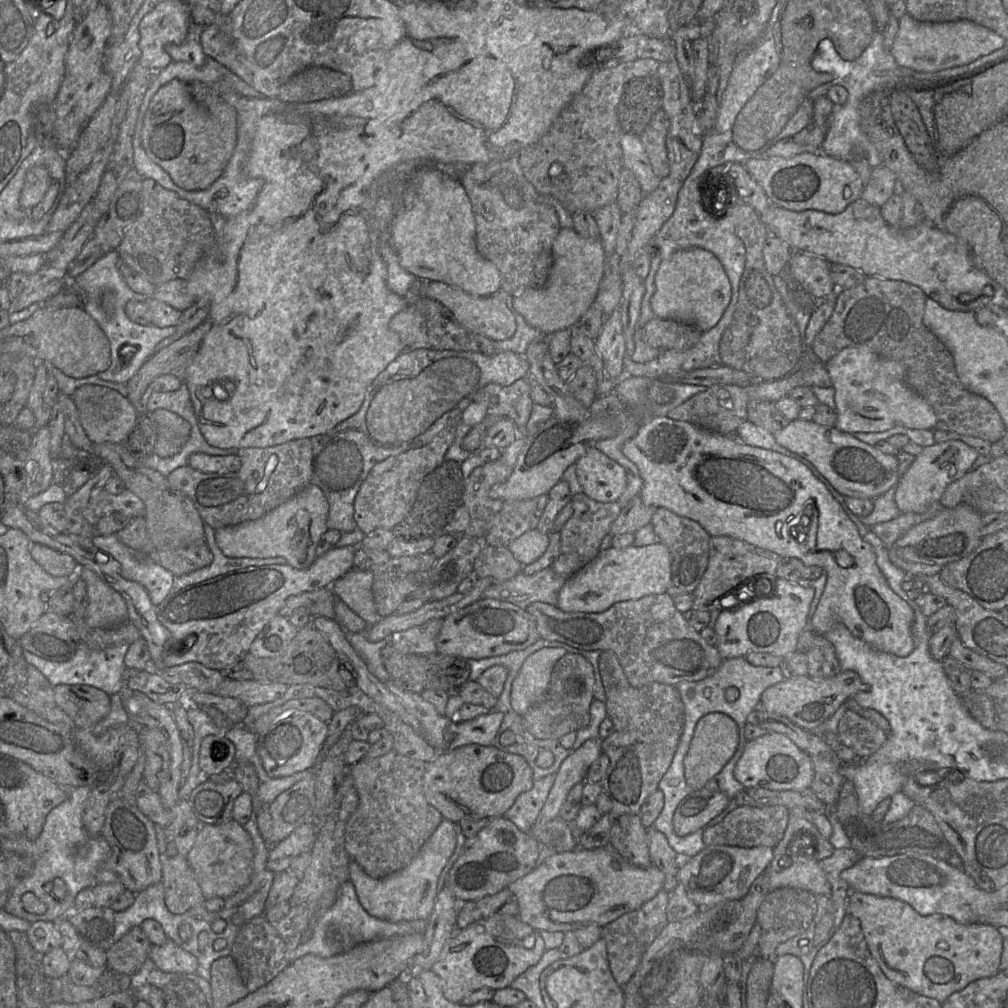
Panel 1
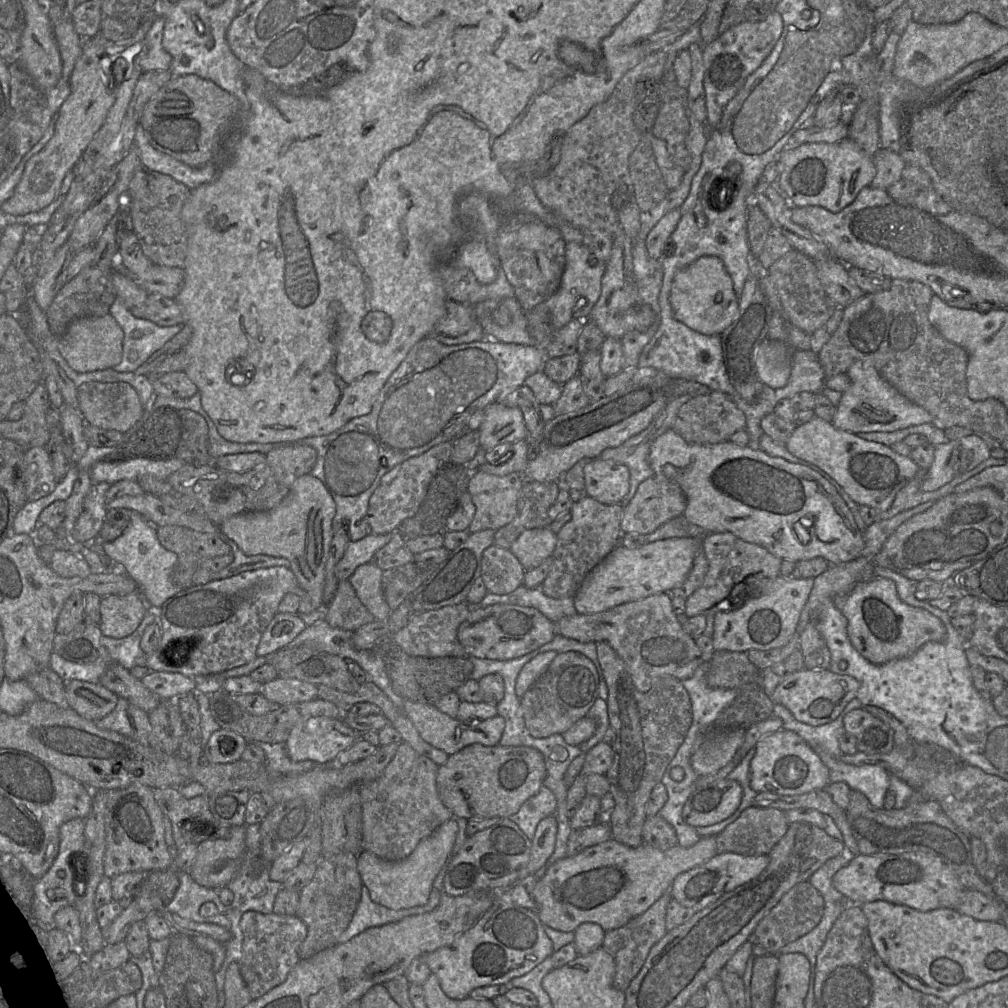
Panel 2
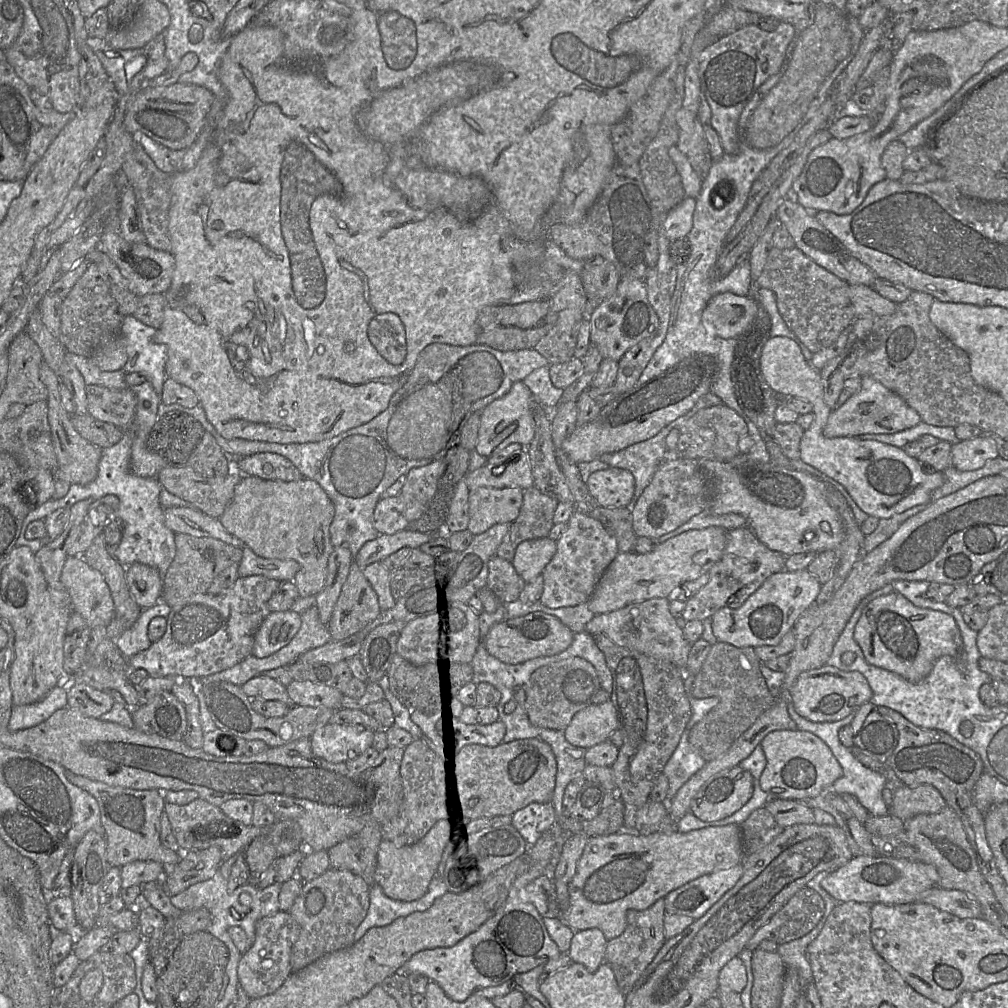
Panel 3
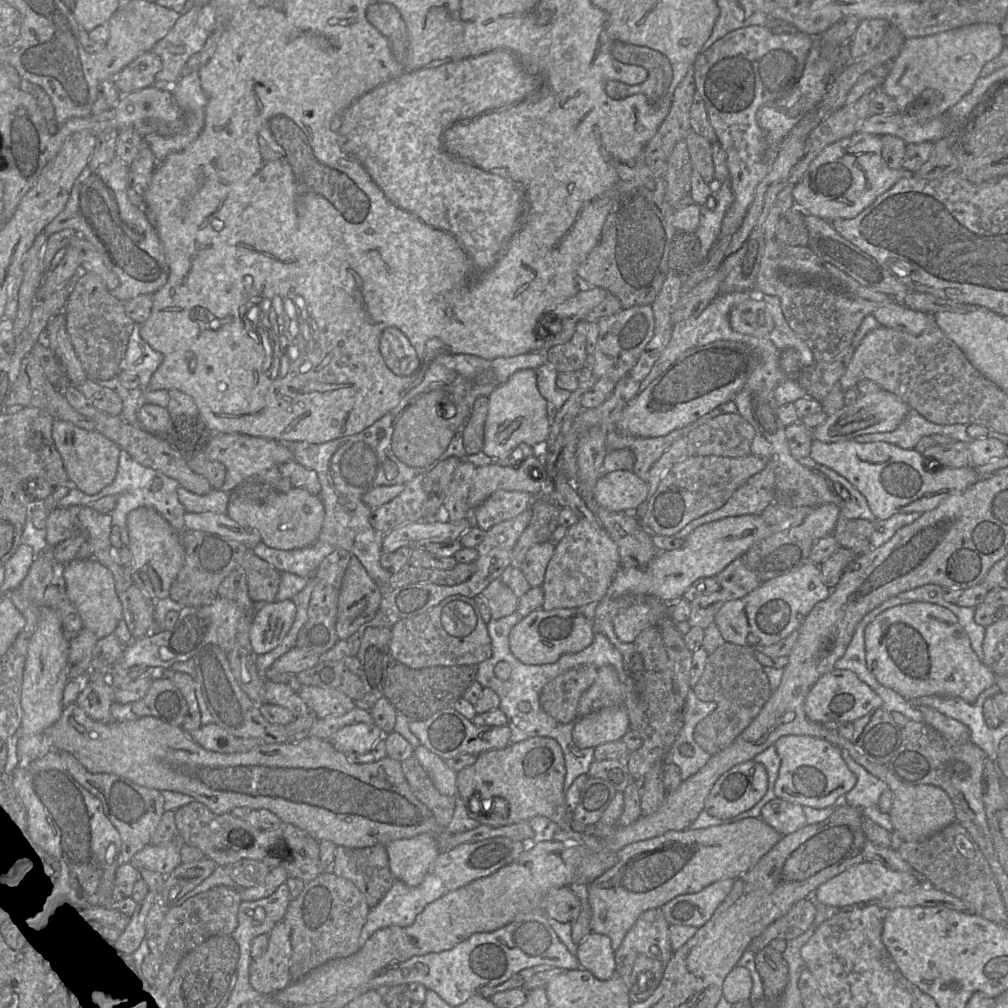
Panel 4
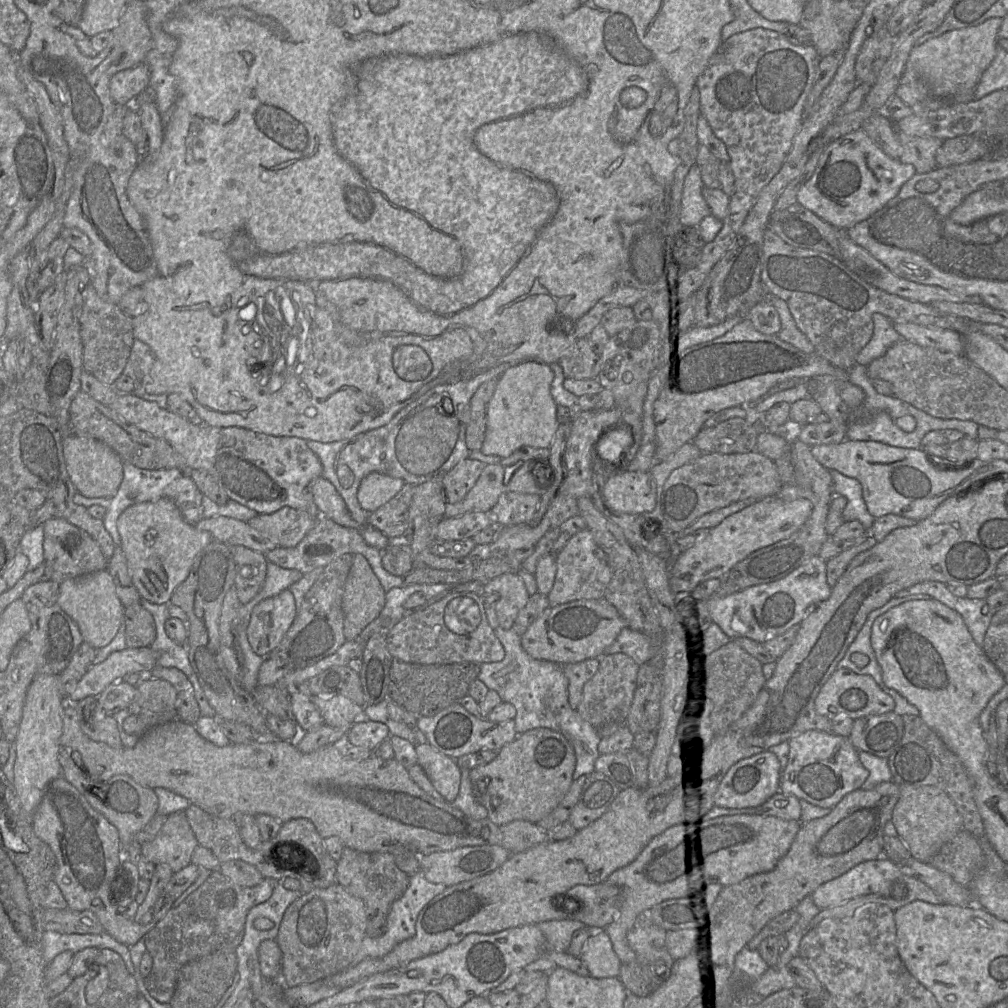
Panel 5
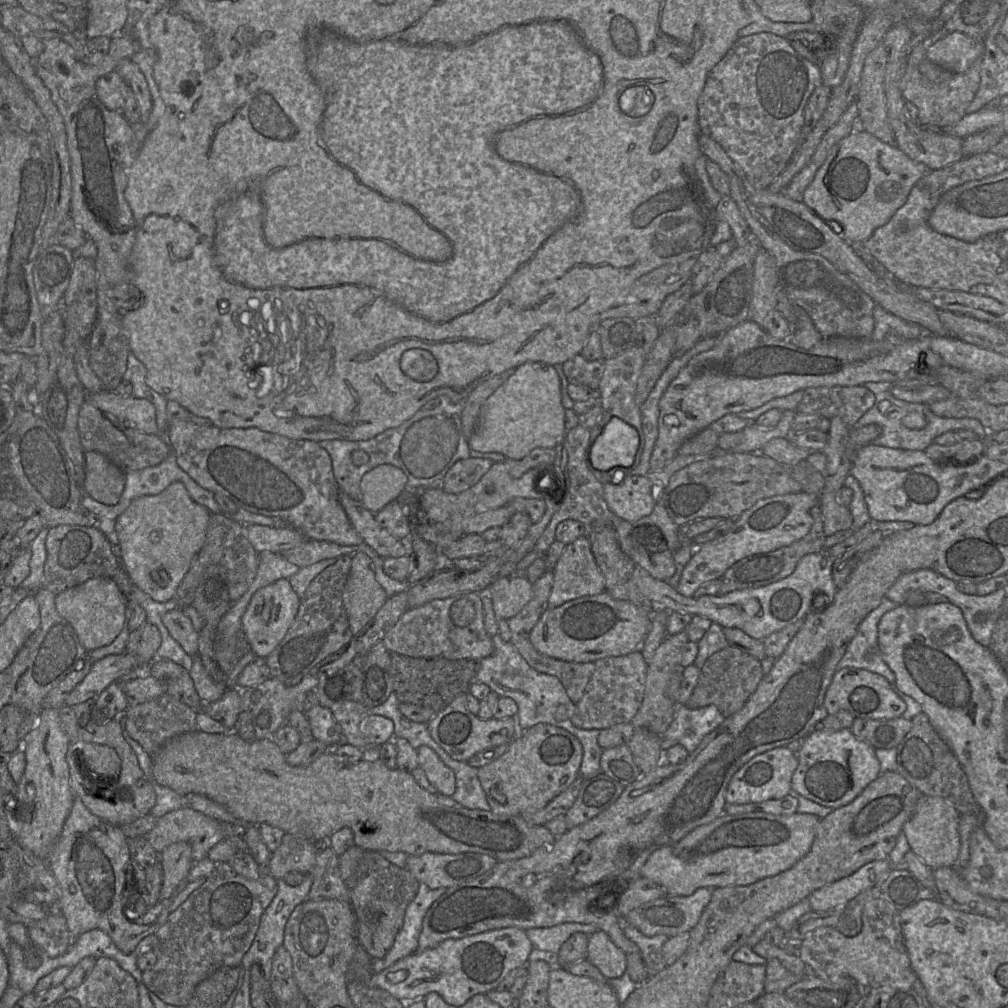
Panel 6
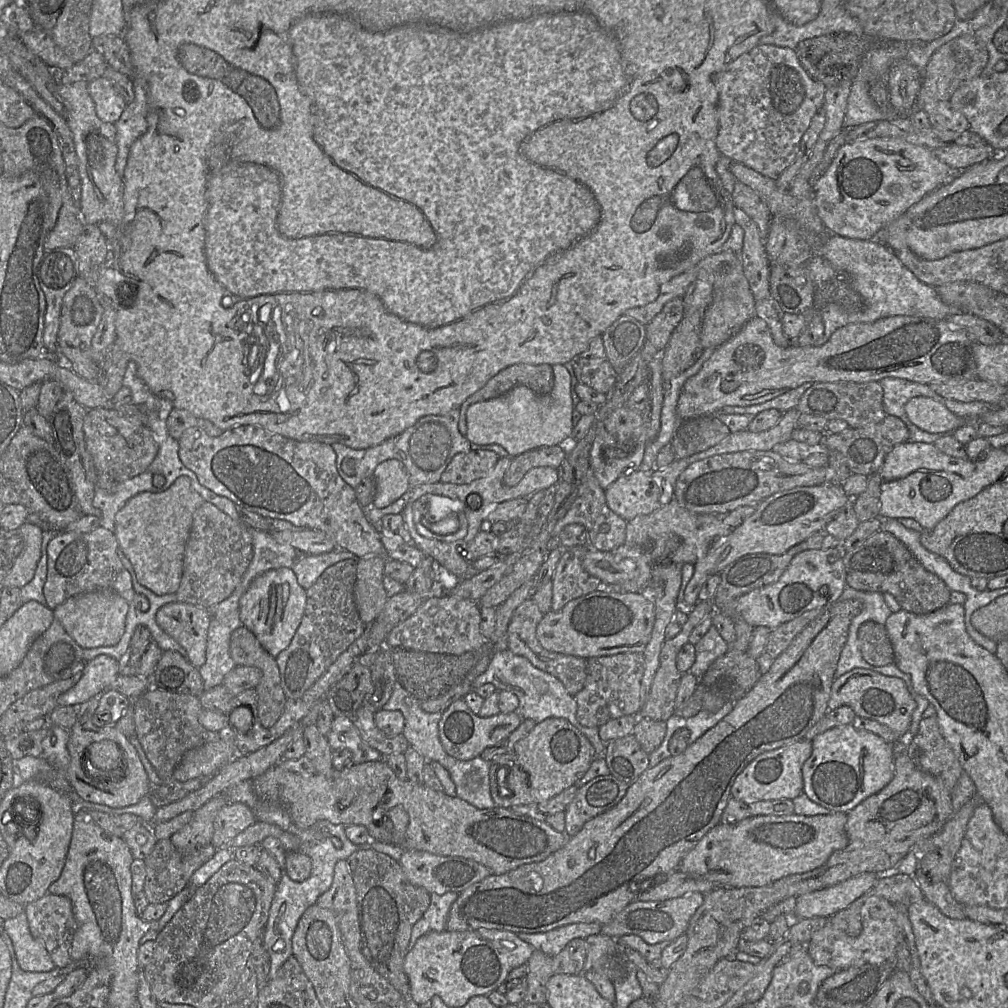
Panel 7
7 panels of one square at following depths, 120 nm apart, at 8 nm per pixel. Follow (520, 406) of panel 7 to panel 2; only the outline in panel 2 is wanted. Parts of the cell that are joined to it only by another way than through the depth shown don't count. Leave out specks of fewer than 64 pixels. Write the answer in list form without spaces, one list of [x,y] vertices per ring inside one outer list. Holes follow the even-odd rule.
[[[494,402],[484,411],[484,419],[477,429],[482,450],[489,451],[497,445],[525,439],[524,418],[519,408]]]

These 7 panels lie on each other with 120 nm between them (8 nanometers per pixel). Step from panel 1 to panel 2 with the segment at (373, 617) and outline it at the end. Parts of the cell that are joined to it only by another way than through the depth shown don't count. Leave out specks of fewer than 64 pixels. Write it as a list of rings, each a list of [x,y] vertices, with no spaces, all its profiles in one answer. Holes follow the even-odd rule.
[[[369,562],[359,566],[348,579],[360,601],[374,616],[374,620],[387,620],[393,611],[384,597],[383,573],[376,564]]]

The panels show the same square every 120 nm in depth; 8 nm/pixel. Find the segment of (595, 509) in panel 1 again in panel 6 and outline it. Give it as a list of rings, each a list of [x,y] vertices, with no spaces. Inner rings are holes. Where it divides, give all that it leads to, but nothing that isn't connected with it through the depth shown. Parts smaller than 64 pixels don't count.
[[[587,536],[579,537],[565,546],[552,572],[553,586],[545,605],[546,608],[556,608],[568,601],[597,595],[605,591],[605,578],[596,564]]]

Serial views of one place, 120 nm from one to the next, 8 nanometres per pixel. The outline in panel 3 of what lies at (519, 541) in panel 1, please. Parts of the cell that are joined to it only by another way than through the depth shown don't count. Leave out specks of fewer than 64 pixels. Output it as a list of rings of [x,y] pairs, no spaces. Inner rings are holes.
[[[535,538],[520,543],[512,564],[522,579],[528,583],[543,574],[557,550],[557,541],[549,538]]]

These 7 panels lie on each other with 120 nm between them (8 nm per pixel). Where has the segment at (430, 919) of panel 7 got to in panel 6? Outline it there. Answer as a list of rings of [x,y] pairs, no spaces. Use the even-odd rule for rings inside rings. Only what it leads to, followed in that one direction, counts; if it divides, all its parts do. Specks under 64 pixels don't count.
[[[419,883],[416,897],[407,906],[402,927],[386,955],[372,961],[372,972],[379,973],[393,965],[398,960],[417,950],[423,919],[432,906],[447,890],[447,888],[431,889],[424,883]]]

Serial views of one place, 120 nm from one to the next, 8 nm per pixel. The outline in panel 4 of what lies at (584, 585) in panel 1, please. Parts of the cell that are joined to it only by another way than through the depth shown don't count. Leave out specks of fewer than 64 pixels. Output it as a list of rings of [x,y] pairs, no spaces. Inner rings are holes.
[[[761,515],[731,516],[701,525],[685,537],[680,548],[659,552],[647,566],[621,566],[608,588],[607,595],[619,597],[634,594],[638,597],[653,596],[667,603],[675,602],[696,580],[715,577],[733,560],[743,556],[753,544],[769,535],[770,528]]]

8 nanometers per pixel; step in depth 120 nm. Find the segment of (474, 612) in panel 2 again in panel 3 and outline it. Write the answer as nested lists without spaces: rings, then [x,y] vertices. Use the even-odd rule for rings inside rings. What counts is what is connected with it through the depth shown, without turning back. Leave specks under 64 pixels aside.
[[[542,611],[503,620],[494,624],[482,640],[488,653],[506,664],[518,664],[530,659],[553,656],[566,650],[572,643],[574,632],[558,618]]]

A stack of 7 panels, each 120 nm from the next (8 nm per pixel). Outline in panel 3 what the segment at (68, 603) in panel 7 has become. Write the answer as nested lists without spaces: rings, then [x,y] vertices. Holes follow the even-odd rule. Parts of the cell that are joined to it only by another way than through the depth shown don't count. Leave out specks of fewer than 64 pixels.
[[[67,556],[63,565],[60,581],[70,595],[72,611],[78,612],[91,628],[107,626],[115,617],[111,592],[100,572],[93,569],[80,556]]]

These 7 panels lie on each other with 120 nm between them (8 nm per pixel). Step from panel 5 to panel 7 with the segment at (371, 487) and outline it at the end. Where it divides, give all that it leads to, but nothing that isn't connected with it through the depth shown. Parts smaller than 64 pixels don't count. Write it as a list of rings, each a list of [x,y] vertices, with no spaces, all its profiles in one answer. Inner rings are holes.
[[[394,459],[380,463],[374,470],[373,478],[376,493],[371,507],[385,508],[410,490],[406,469]]]

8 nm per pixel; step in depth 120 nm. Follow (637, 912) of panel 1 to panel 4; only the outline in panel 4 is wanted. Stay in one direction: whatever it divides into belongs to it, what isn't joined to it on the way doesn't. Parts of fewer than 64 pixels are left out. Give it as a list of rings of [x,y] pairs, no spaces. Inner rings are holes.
[[[661,908],[646,910],[638,917],[633,926],[626,933],[620,946],[617,948],[617,950],[614,951],[616,964],[615,972],[620,975],[620,977],[626,984],[628,991],[632,989],[631,984],[635,984],[635,982],[637,983],[638,981],[640,981],[640,979],[648,980],[652,974],[652,968],[649,968],[647,970],[644,969],[643,971],[639,969],[638,973],[636,959],[639,955],[645,955],[648,958],[658,960],[662,963],[662,968],[660,968],[659,971],[656,972],[655,979],[653,980],[653,982],[651,982],[652,990],[654,991],[660,983],[663,976],[664,967],[671,959],[671,956],[674,952],[671,948],[670,943],[669,926],[670,925],[665,919]]]

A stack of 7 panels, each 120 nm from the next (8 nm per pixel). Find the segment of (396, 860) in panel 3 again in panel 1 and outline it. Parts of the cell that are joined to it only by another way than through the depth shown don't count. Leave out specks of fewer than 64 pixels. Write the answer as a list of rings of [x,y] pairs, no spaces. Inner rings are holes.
[[[444,819],[411,862],[389,876],[378,876],[370,872],[359,859],[353,858],[353,876],[360,885],[369,909],[390,922],[429,919],[439,892],[438,879],[452,856],[456,843],[456,823]]]

